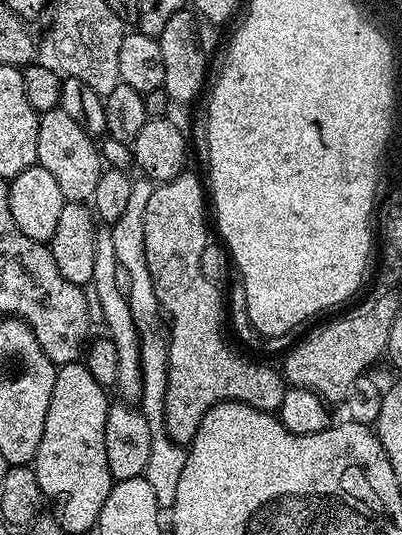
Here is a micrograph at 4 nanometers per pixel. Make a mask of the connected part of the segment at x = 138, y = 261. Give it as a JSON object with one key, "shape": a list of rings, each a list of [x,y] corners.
{"shape":[[[148,179],[134,180],[127,208],[123,210],[123,215],[119,215],[117,221],[112,222],[110,233],[112,246],[115,247],[117,264],[128,270],[132,280],[128,299],[131,319],[134,320],[134,325],[137,328],[138,343],[141,348],[142,393],[139,400],[139,410],[147,421],[152,439],[151,451],[149,451],[149,459],[143,476],[155,491],[160,508],[169,509],[172,508],[175,501],[176,488],[179,487],[179,478],[183,467],[186,466],[188,450],[170,438],[165,425],[167,379],[169,378],[169,339],[167,325],[163,320],[163,310],[155,295],[151,271],[147,271],[145,232],[143,231],[143,221],[147,216],[147,203],[151,200],[154,188],[154,182]]]}

